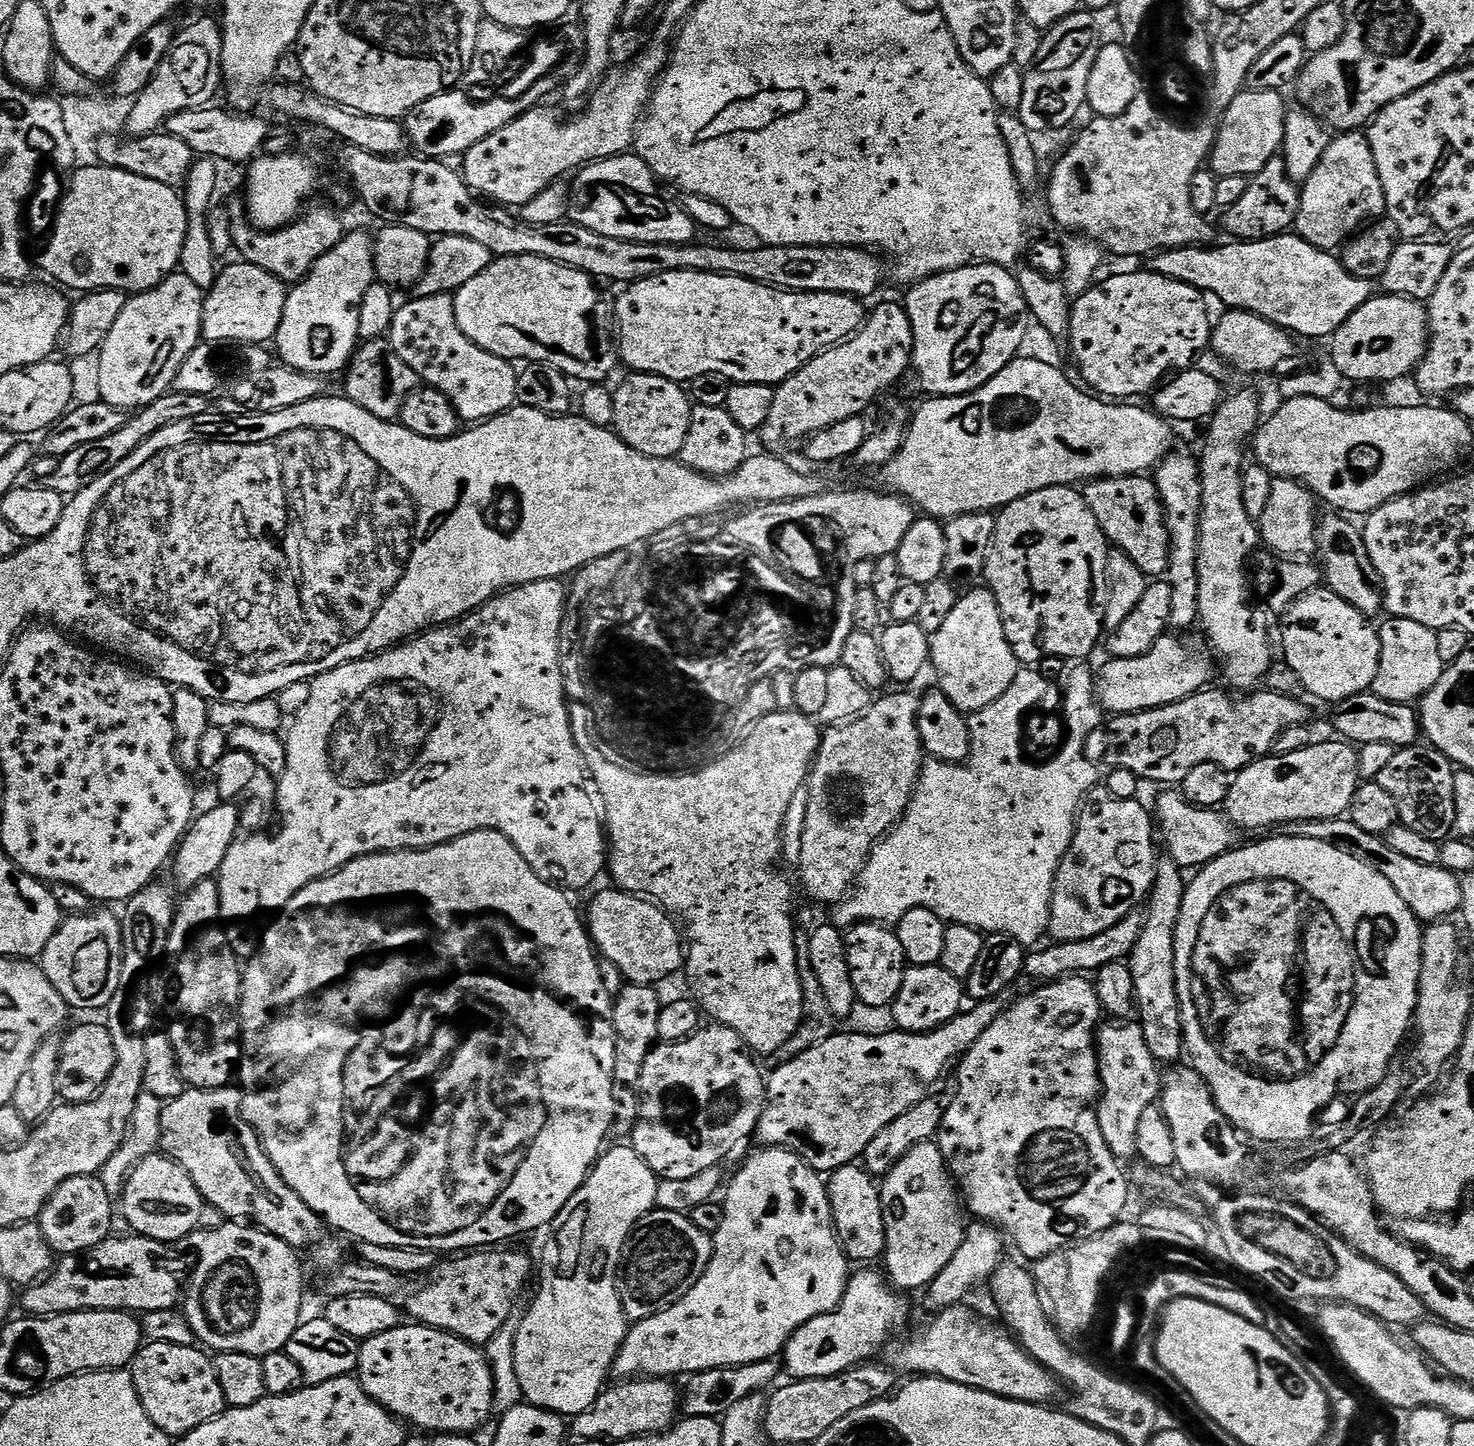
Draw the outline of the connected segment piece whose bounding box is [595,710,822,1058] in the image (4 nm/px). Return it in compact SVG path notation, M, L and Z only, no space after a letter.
M777 710L771 712L766 718L759 720L756 725L751 729L752 732L745 740L741 739L735 747L732 748L732 759L722 760L721 764L716 764L716 768L705 770L700 772L700 776L683 776L682 778L662 778L661 776L632 776L632 772L624 772L620 768L612 768L612 764L596 764L595 776L600 776L600 784L595 788L604 788L604 794L600 797L602 801L602 812L606 817L606 836L610 841L610 851L606 856L606 868L614 879L615 887L625 892L635 892L637 896L643 896L645 898L651 898L653 901L659 902L669 913L675 914L677 917L685 916L688 919L688 932L686 928L686 936L692 939L692 945L689 943L686 948L686 971L689 979L691 980L691 987L698 993L698 1003L705 1013L708 1012L713 1016L717 1025L733 1028L745 1042L745 1045L753 1053L761 1052L764 1058L771 1057L772 1053L777 1052L779 1048L786 1042L790 1042L790 1038L799 1030L800 1025L804 1022L804 995L802 994L802 982L800 981L800 961L798 959L798 949L796 946L796 933L798 931L797 925L792 925L792 884L783 876L782 873L776 869L776 859L780 856L780 835L784 832L784 819L788 816L788 811L792 808L792 799L800 792L800 787L807 785L810 780L810 773L812 771L812 765L819 753L820 742L822 739L822 728L816 725L817 721L813 717L808 716L805 712L798 712L795 710L781 711Z

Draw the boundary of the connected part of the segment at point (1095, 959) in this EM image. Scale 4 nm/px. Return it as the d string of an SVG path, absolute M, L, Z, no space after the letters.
M1137 910L1126 914L1122 922L1110 926L1110 930L1102 930L1102 934L1094 938L1052 942L1049 943L1049 948L1044 948L1041 952L1029 951L1024 957L1023 975L1037 976L1040 982L1051 982L1073 974L1094 974L1115 960L1127 961L1138 942L1138 934L1142 934L1144 918L1145 913Z

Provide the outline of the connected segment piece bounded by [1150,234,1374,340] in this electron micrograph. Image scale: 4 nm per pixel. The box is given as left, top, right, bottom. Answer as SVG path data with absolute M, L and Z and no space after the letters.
M1283 234L1266 237L1264 240L1227 243L1221 248L1195 244L1188 244L1184 248L1166 248L1151 257L1151 271L1182 282L1186 286L1194 286L1209 297L1217 296L1225 304L1225 309L1253 312L1289 334L1295 334L1297 337L1309 336L1312 340L1320 340L1323 336L1324 339L1331 338L1342 326L1342 322L1346 322L1346 318L1350 318L1350 314L1354 314L1358 306L1371 300L1374 295L1373 281L1350 274L1331 251L1315 248L1298 235Z

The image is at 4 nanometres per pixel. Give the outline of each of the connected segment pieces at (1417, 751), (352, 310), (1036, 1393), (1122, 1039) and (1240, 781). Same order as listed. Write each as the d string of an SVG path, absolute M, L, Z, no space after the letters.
M1417 742L1411 748L1401 748L1395 754L1392 761L1384 769L1382 774L1378 774L1375 778L1375 783L1382 786L1382 790L1386 790L1386 794L1390 794L1390 798L1394 798L1394 802L1398 802L1398 814L1400 815L1400 824L1405 828L1414 830L1414 834L1422 834L1422 838L1430 838L1437 842L1443 842L1453 835L1456 831L1456 815L1454 814L1454 778L1456 777L1457 769L1454 767L1451 760L1446 754L1442 754L1431 746L1425 746L1423 743Z
M349 231L345 236L342 237L342 239L340 239L340 241L338 242L338 246L334 246L334 250L330 250L322 258L318 258L318 262L315 264L315 266L312 267L312 273L310 275L308 275L307 278L300 281L299 284L295 285L295 287L293 287L291 289L291 291L289 291L288 301L286 302L286 310L282 314L282 322L278 326L278 330L276 331L276 335L274 337L274 345L276 344L276 348L277 348L277 349L275 348L275 351L278 353L278 356L279 356L278 351L280 351L280 356L282 359L284 359L281 361L283 361L283 363L285 365L287 365L287 367L296 368L297 370L299 370L299 372L308 372L308 373L310 373L311 376L319 376L321 378L328 378L328 375L330 375L331 372L337 372L337 374L343 373L345 371L345 369L347 369L347 367L351 361L352 355L355 354L356 349L358 347L358 341L360 340L360 335L358 334L358 316L360 314L360 307L362 306L362 298L366 294L366 290L368 289L368 287L371 286L372 283L377 279L376 270L375 270L375 258L373 256L373 241L374 241L373 237L371 235L369 235L369 237L368 237L367 234L364 232Z
M967 1303L956 1304L952 1308L945 1308L943 1312L933 1315L931 1317L933 1319L932 1325L930 1325L929 1328L917 1338L917 1340L908 1340L901 1346L900 1349L897 1350L897 1361L895 1360L895 1363L899 1365L901 1369L904 1367L906 1371L916 1372L912 1374L919 1374L924 1378L939 1378L941 1380L948 1380L951 1382L951 1384L961 1384L967 1388L977 1388L978 1390L989 1392L995 1396L1001 1396L1007 1400L1021 1400L1023 1404L1038 1404L1044 1406L1049 1402L1052 1402L1048 1400L1054 1399L1056 1396L1056 1391L1058 1391L1059 1388L1062 1388L1061 1381L1056 1379L1056 1375L1050 1370L1046 1370L1043 1366L1041 1366L1041 1364L1039 1364L1031 1354L1029 1354L1027 1349L1024 1348L1024 1345L1020 1343L1019 1339L1017 1339L1017 1337L1013 1335L1013 1333L1009 1331L1009 1329L1005 1327L1003 1323L997 1322L997 1324L995 1324L995 1322L992 1320L984 1321L974 1309L968 1307L969 1305Z
M1108 1022L1098 1032L1098 1055L1100 1058L1100 1087L1102 1099L1098 1104L1102 1138L1117 1160L1127 1162L1136 1156L1138 1121L1146 1106L1157 1103L1162 1096L1162 1068L1150 1054L1139 1023Z
M1325 742L1318 746L1310 746L1306 750L1298 750L1290 754L1269 754L1261 760L1247 764L1235 773L1230 794L1224 799L1223 807L1226 815L1237 828L1275 829L1278 824L1302 822L1303 820L1325 820L1335 816L1344 816L1351 809L1352 799L1360 785L1359 751L1348 742Z

